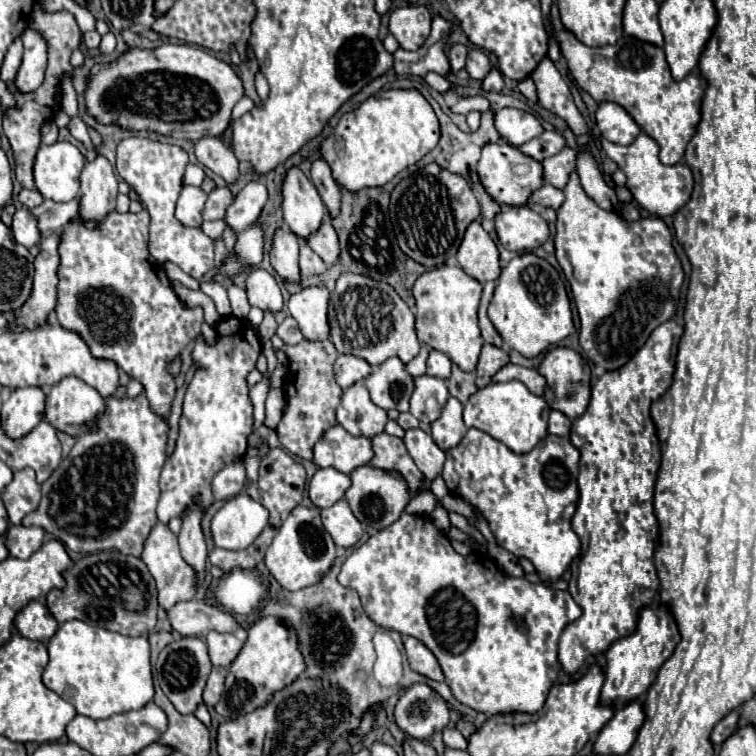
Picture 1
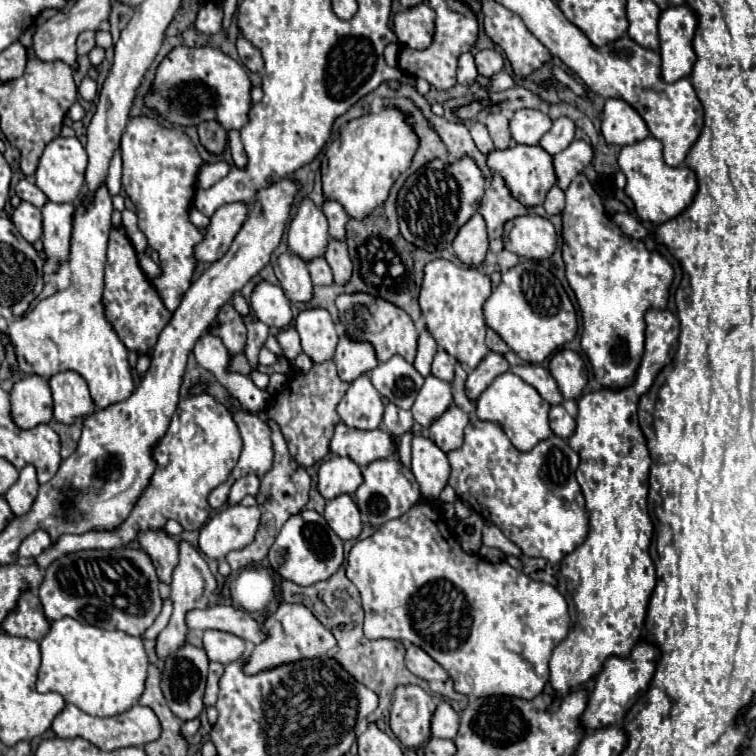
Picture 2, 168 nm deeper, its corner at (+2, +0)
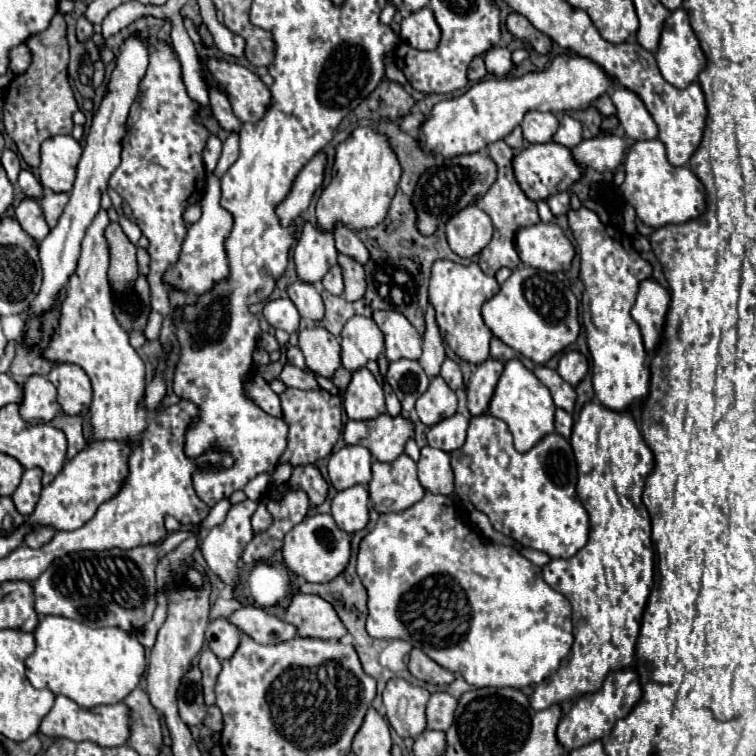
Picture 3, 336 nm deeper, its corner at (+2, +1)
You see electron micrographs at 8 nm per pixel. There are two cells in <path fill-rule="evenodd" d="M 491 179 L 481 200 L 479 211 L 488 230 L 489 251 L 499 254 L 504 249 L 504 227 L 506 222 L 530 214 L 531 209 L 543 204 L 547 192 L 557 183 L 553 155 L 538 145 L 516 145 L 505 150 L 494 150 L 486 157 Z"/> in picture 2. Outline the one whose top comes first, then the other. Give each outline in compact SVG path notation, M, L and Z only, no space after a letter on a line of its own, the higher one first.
M516 145L505 150L494 150L486 157L486 163L490 171L493 171L505 179L513 196L517 198L527 209L533 209L543 204L547 192L557 183L557 175L554 172L553 155L547 153L538 145Z
M491 171L491 179L481 200L479 211L486 222L488 230L489 251L499 254L504 249L504 227L506 222L519 216L530 214L511 193L505 179Z

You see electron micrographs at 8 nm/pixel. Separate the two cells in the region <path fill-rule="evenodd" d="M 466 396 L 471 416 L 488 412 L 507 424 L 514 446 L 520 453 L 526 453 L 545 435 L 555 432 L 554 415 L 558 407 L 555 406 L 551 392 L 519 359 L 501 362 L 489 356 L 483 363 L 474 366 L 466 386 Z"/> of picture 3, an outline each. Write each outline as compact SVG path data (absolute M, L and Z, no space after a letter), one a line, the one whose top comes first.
M491 356L473 367L471 378L466 386L467 408L471 416L488 412L491 396L503 369L504 362Z
M519 359L504 362L504 369L491 396L488 413L507 424L514 439L514 446L520 453L535 447L545 435L555 432L554 415L557 410L551 392L532 370L526 369Z

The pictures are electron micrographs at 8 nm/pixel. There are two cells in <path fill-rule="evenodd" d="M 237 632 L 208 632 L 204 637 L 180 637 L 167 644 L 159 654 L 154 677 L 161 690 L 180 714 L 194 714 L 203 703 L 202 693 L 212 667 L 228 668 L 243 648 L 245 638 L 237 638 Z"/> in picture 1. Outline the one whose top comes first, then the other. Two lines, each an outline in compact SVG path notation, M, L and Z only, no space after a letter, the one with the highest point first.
M211 631L204 635L205 643L208 647L208 653L211 660L212 667L228 668L233 660L237 658L241 648L243 648L245 638L237 638L237 632L217 632Z
M176 636L175 640L167 644L159 654L153 675L167 699L180 714L194 714L196 708L203 703L202 693L211 669L211 660L204 637Z

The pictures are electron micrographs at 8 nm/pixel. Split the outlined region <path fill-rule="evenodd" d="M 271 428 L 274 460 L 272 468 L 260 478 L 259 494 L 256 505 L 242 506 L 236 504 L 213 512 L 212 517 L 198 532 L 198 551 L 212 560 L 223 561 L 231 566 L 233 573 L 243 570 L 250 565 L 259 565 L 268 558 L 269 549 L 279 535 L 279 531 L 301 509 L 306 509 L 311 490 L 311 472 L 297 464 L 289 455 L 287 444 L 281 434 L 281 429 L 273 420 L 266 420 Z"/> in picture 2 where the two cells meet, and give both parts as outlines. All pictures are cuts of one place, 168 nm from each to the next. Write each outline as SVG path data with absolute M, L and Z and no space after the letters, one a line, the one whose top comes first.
M266 420L271 428L272 443L274 448L274 460L272 468L265 476L260 478L259 494L256 496L256 505L260 508L260 524L251 544L241 548L241 550L229 552L226 562L231 566L233 573L243 570L250 565L259 565L264 558L268 558L269 549L279 535L279 531L289 520L301 509L306 509L309 502L309 492L311 490L311 472L303 466L297 464L293 457L289 455L287 444L281 434L281 429L273 420Z
M236 504L213 512L198 532L198 551L212 560L223 561L227 554L253 542L260 524L258 505Z

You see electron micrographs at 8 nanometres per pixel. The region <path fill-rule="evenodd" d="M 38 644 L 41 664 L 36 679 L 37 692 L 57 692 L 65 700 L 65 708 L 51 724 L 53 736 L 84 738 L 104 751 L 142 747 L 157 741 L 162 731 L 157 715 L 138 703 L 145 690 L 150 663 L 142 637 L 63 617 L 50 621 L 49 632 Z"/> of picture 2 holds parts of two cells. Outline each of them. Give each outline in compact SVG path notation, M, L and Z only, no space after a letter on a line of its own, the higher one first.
M63 617L60 620L50 621L49 632L42 637L42 640L38 641L38 644L41 651L41 664L38 668L36 679L37 692L57 692L57 694L60 694L60 696L64 698L65 703L73 704L77 706L77 708L83 710L83 712L91 714L91 716L107 717L121 714L121 712L125 712L125 710L129 710L129 708L137 704L139 697L145 690L150 659L147 655L148 648L143 648L143 644L146 645L146 642L142 637L129 636L129 634L126 634L121 630L105 630L97 626L83 624L80 621L74 620L74 618Z
M65 703L65 708L55 716L50 729L53 736L63 739L84 738L104 751L130 748L130 746L145 746L149 742L157 741L161 731L161 724L155 712L139 703L133 705L129 710L121 712L121 714L107 717L91 716L77 706Z

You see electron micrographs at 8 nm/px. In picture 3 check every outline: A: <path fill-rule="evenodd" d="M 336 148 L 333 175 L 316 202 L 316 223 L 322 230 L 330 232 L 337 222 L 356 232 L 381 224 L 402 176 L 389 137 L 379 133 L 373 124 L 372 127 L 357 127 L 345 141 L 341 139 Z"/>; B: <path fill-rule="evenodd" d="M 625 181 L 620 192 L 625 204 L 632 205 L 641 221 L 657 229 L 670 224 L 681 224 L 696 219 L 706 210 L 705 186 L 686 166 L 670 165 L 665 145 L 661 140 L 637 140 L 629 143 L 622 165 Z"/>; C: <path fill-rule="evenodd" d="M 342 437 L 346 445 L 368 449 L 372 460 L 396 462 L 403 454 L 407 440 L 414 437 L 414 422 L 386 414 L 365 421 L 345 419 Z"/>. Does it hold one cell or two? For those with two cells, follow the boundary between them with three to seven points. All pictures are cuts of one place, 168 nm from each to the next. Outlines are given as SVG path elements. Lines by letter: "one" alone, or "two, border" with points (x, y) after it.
A: one
B: one
C: one

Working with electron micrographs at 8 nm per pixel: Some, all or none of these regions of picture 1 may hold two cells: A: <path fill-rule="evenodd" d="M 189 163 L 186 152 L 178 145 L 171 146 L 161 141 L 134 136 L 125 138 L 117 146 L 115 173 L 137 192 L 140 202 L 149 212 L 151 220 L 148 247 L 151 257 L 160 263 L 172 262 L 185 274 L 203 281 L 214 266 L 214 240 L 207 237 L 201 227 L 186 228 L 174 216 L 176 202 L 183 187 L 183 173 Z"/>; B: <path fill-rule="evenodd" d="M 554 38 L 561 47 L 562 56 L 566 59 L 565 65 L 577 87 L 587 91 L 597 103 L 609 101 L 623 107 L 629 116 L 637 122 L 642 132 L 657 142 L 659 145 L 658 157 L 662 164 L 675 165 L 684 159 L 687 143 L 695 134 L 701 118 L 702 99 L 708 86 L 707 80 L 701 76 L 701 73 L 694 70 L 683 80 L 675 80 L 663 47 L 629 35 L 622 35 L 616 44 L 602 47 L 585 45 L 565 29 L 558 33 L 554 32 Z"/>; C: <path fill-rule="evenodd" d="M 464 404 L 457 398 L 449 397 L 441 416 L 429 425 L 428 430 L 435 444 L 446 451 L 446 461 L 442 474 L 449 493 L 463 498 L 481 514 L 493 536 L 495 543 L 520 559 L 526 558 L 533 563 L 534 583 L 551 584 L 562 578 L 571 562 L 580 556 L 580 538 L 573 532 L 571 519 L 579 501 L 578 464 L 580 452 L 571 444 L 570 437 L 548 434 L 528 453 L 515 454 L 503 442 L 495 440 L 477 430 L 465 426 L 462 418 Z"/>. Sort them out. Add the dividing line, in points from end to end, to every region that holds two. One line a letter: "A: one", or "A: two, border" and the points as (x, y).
A: one
B: one
C: two, border (468, 429), (453, 447), (445, 450)

